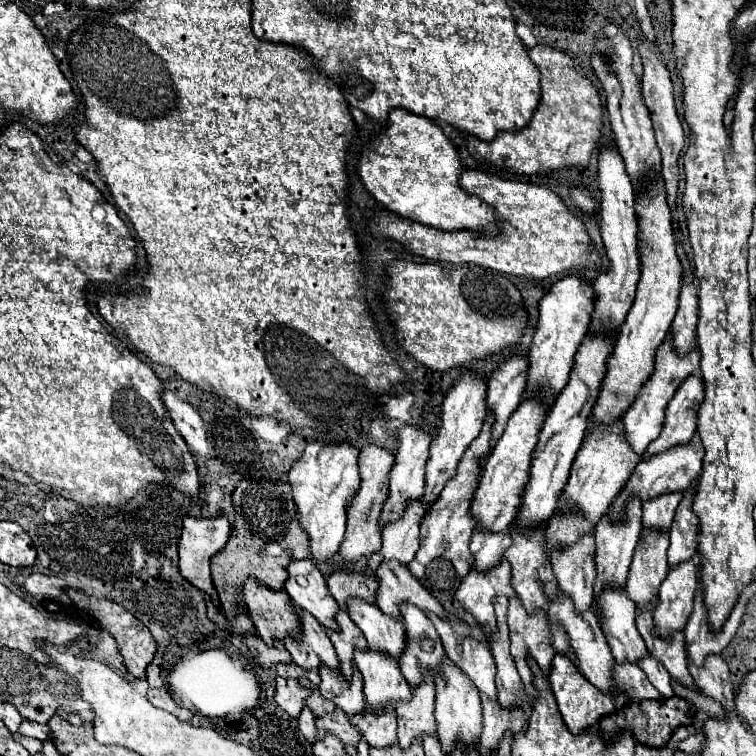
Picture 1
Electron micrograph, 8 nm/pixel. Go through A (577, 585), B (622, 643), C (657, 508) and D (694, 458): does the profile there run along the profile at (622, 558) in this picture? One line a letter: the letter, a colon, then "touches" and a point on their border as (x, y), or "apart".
A: touches (595, 565)
B: touches (615, 586)
C: touches (641, 516)
D: touches (628, 503)

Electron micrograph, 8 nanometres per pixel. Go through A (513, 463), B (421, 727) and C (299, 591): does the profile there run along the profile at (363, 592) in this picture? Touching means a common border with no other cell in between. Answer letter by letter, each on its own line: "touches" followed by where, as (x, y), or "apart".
A: apart
B: apart
C: touches (332, 594)

